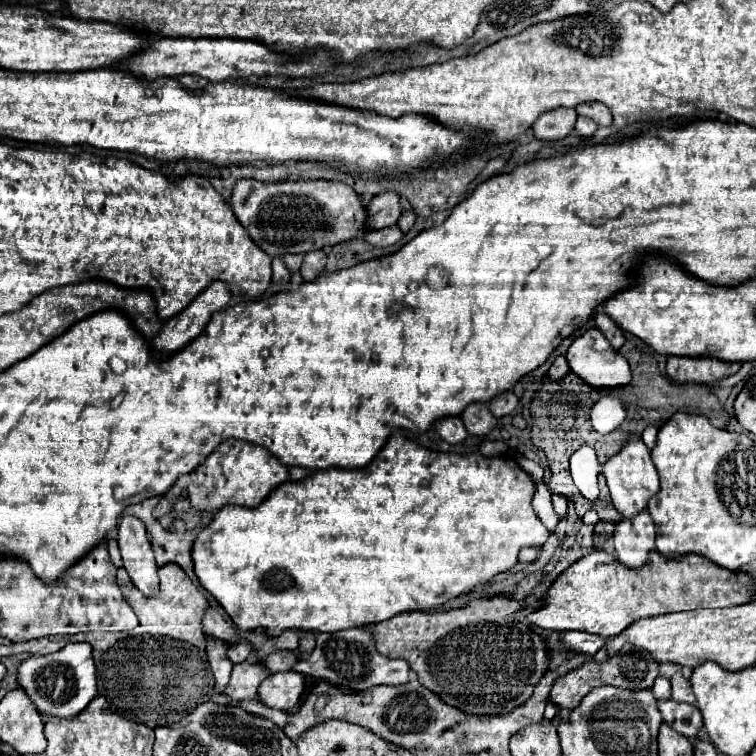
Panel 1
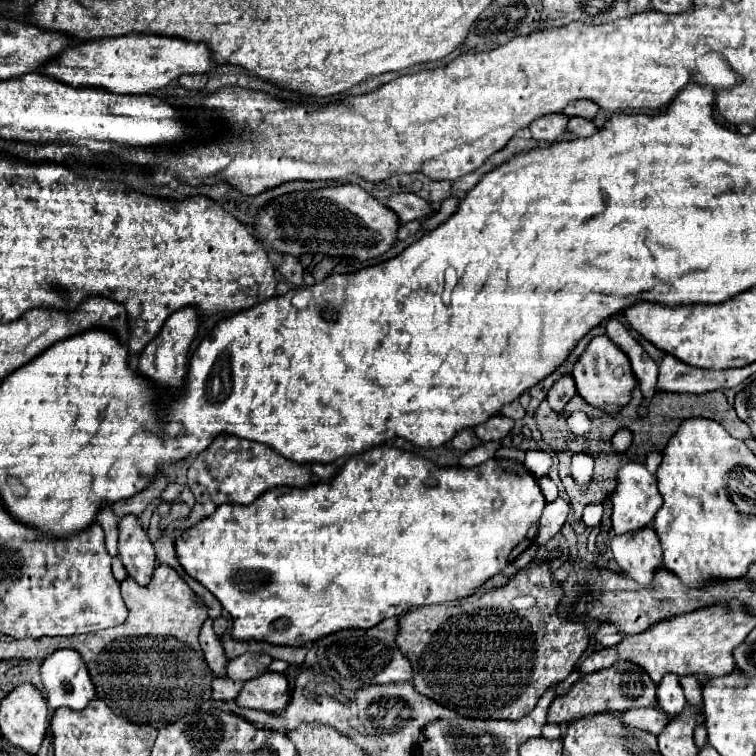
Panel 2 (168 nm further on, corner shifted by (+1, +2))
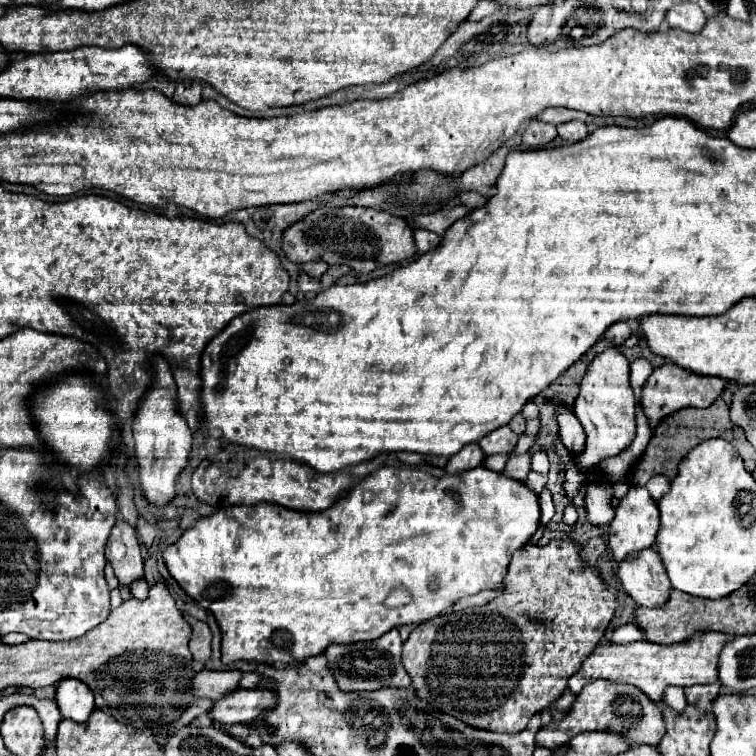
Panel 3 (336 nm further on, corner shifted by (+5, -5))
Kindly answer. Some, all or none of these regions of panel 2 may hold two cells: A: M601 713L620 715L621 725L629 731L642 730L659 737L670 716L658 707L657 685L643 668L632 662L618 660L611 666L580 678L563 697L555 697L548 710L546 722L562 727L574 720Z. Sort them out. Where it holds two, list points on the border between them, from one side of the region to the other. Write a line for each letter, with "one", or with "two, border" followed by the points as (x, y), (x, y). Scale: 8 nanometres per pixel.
A: two, border (657, 707), (635, 707), (619, 714)

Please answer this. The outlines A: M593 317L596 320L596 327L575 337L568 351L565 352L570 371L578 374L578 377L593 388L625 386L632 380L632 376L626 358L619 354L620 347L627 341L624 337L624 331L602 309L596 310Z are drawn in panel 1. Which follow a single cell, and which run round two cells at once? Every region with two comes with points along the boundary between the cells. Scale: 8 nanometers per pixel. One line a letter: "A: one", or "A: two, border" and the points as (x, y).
A: two, border (596, 326), (605, 339), (618, 350)

